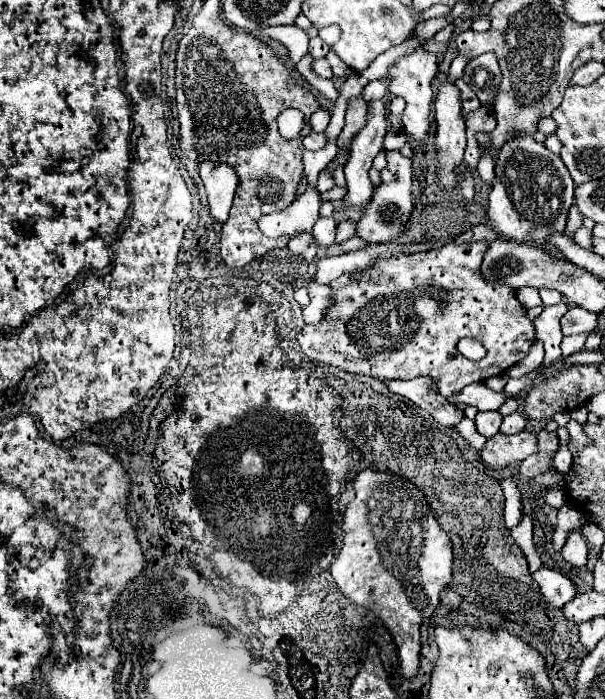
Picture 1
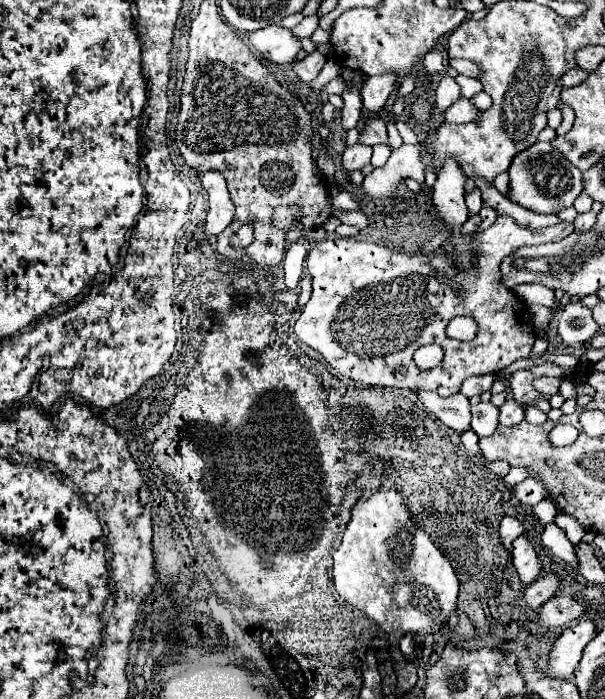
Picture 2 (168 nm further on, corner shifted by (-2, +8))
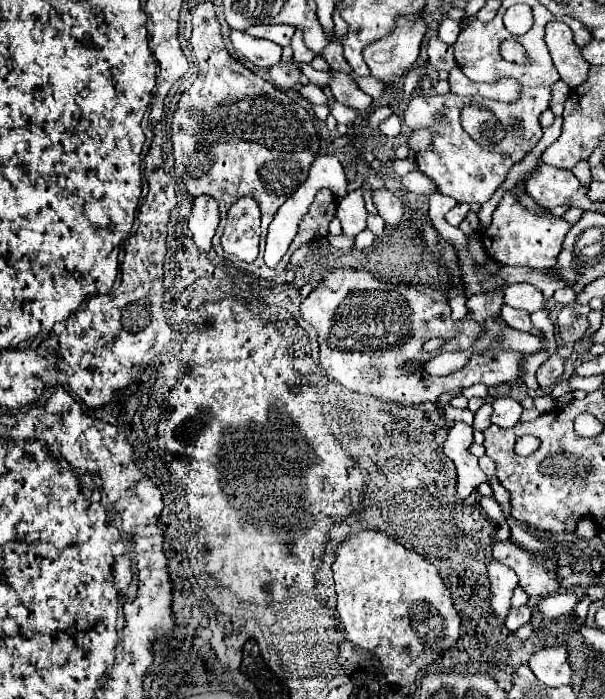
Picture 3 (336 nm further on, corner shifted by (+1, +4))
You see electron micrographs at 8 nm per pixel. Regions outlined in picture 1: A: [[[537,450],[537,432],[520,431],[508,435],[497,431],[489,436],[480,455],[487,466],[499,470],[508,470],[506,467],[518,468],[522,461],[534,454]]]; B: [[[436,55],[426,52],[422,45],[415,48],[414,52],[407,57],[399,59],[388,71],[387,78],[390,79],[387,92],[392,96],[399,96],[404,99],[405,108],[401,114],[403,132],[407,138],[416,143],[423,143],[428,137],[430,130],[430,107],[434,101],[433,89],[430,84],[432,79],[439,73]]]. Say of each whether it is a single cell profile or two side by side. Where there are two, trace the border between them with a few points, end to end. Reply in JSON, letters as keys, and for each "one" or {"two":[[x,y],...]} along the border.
{"A":"one","B":"one"}

